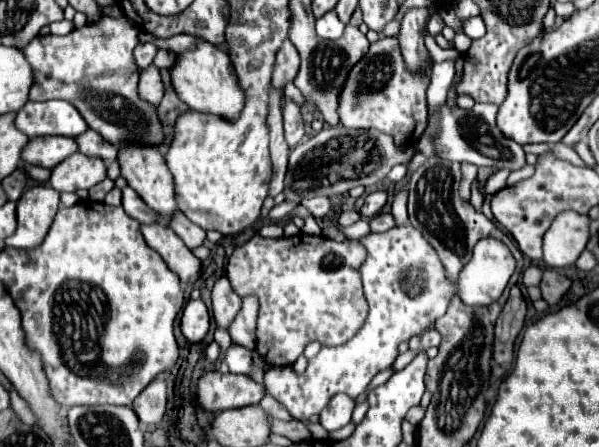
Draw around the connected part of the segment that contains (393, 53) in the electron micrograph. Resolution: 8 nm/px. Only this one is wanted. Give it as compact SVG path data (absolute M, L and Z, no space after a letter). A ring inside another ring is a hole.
M381 38L371 44L369 52L351 68L351 74L347 76L347 82L339 92L337 114L341 118L341 124L345 128L357 130L381 130L393 136L395 146L399 148L417 144L429 122L429 110L425 100L427 82L405 72L407 70L401 58L397 38Z

